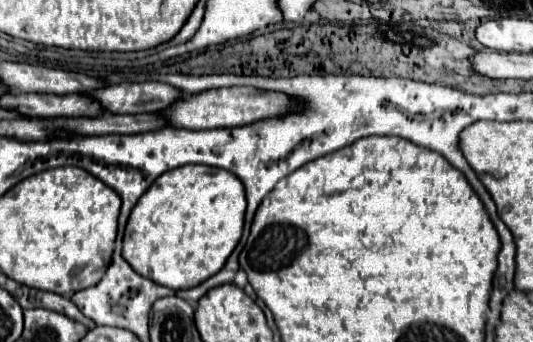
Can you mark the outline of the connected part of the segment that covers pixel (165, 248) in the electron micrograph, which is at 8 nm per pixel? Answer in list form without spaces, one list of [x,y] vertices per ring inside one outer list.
[[[187,164],[161,174],[133,208],[125,238],[123,258],[131,268],[161,286],[193,288],[217,274],[241,240],[245,224],[245,186],[223,168]]]

